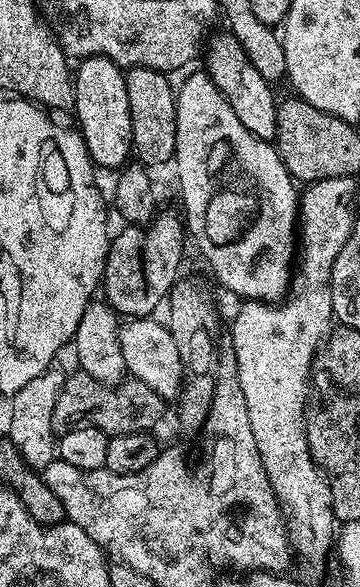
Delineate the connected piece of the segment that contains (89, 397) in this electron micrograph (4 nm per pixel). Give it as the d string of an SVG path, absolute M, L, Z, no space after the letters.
M82 371L67 373L65 387L61 387L61 395L57 395L57 404L53 406L53 431L57 435L67 433L70 429L78 429L81 425L92 424L97 418L101 432L108 438L126 433L151 433L163 421L163 405L165 399L145 383L134 379L124 380L122 383L106 385L93 375Z

